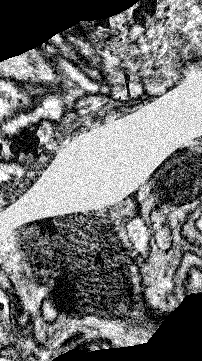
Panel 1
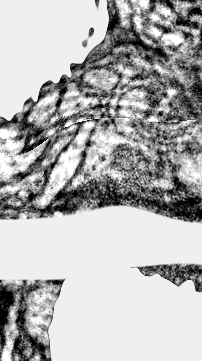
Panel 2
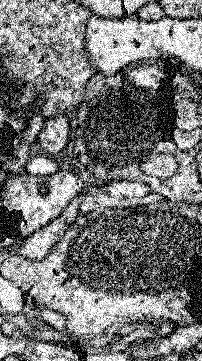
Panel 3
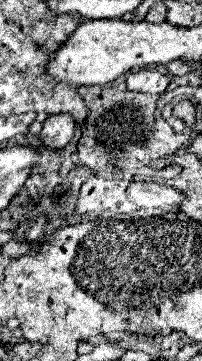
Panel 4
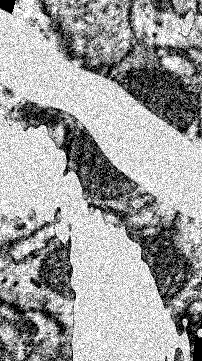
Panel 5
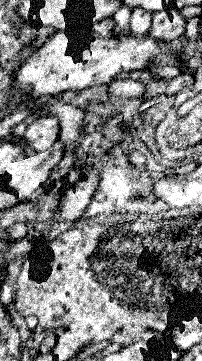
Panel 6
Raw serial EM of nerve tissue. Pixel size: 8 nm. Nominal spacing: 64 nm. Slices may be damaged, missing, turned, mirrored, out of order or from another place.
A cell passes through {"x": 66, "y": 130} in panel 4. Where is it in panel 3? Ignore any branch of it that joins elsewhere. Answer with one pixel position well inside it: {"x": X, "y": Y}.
{"x": 53, "y": 139}

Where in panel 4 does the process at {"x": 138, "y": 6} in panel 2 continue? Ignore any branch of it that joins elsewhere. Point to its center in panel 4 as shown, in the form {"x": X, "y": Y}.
{"x": 158, "y": 12}

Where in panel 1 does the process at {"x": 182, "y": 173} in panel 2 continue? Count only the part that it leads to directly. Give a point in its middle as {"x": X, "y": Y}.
{"x": 138, "y": 232}

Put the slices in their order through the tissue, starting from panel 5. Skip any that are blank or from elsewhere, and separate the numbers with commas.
5, 3, 1, 4, 6, 2

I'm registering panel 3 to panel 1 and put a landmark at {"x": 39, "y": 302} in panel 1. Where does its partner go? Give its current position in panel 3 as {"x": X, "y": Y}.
{"x": 163, "y": 310}

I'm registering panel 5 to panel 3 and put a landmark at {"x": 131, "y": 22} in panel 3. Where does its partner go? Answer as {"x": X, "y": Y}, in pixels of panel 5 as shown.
{"x": 169, "y": 11}

